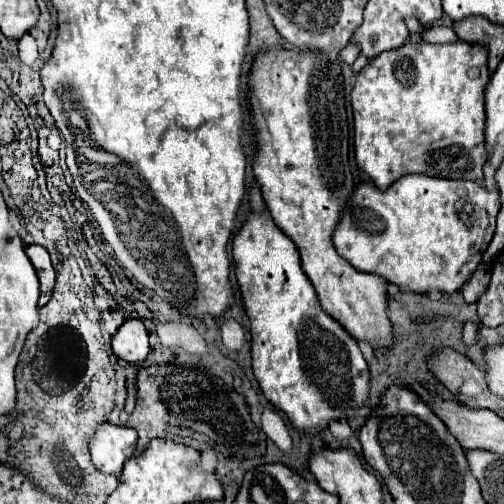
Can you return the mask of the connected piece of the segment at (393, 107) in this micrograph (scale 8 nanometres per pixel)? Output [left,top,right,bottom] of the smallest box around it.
[351,41,487,191]

